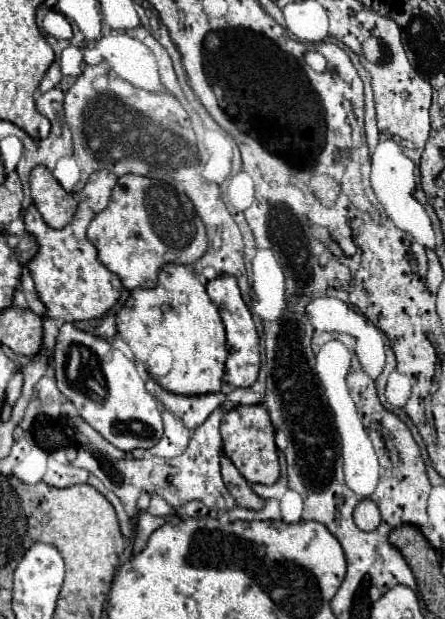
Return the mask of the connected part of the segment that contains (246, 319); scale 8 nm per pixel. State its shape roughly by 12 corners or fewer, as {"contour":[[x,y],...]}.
{"contour":[[232,275],[206,291],[226,327],[224,381],[250,387],[260,339]]}

